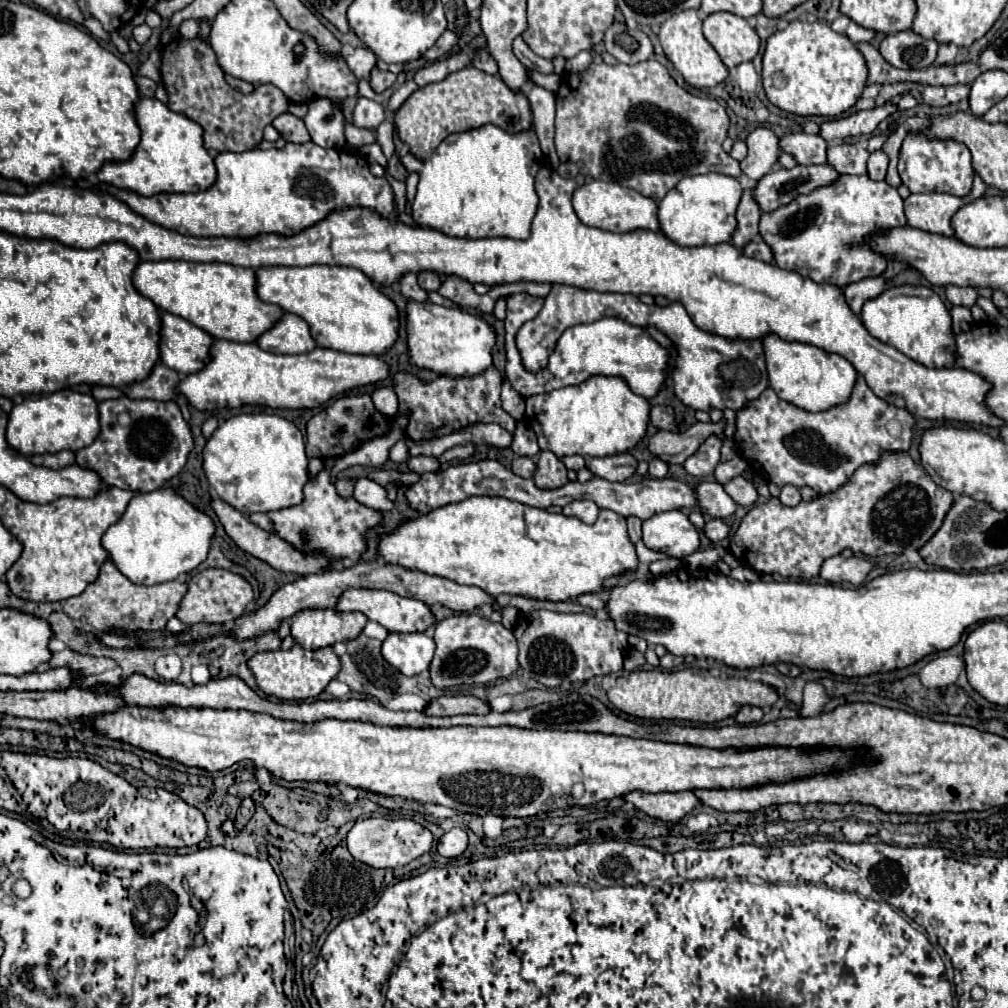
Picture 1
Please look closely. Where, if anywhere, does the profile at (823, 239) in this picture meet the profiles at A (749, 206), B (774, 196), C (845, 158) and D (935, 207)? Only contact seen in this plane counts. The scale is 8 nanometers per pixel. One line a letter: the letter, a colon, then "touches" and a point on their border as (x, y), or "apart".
A: touches (758, 225)
B: touches (801, 195)
C: touches (853, 175)
D: touches (904, 212)

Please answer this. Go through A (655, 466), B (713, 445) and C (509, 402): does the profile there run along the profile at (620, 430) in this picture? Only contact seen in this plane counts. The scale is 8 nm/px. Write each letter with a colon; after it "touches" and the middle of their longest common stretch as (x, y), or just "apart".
A: apart
B: apart
C: touches (525, 408)

